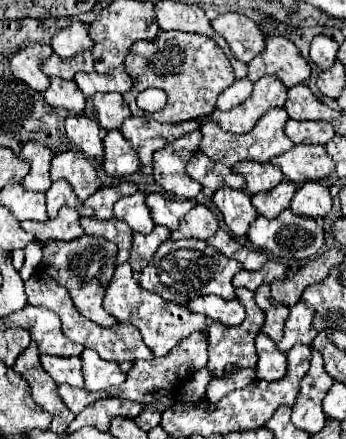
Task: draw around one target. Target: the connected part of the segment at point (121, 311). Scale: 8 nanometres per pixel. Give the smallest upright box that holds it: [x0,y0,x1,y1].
[103,262,209,354]

